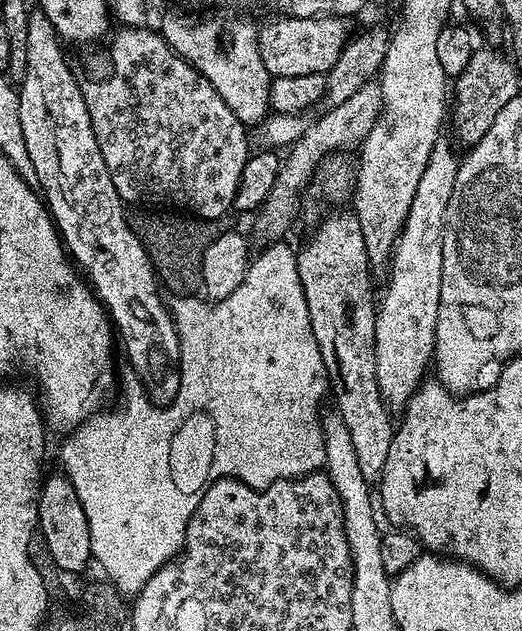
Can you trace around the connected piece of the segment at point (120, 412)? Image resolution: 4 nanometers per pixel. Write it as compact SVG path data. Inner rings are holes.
M280 239L266 246L264 253L250 258L245 279L241 279L241 287L220 301L210 301L199 295L179 295L170 302L171 316L175 318L175 326L179 332L179 390L168 405L157 405L151 400L143 382L134 375L122 378L121 393L123 398L119 405L112 404L102 411L93 414L85 423L72 429L62 438L63 450L59 457L63 460L62 472L73 483L73 491L77 491L77 499L81 499L81 507L85 507L85 515L89 523L89 539L91 555L103 569L107 569L110 580L116 589L124 595L136 595L143 590L149 580L161 566L174 561L183 552L187 543L187 528L193 511L197 511L197 503L201 503L203 493L214 476L238 477L249 487L264 489L275 481L290 481L292 477L307 477L310 473L320 472L325 466L325 439L323 438L323 422L321 410L324 408L323 396L329 393L327 368L321 359L321 351L317 347L317 339L313 339L313 327L309 323L309 307L305 303L305 291L301 287L301 275L297 271L297 253L287 246L286 240Z

